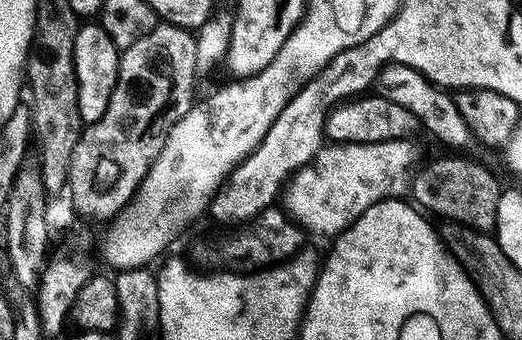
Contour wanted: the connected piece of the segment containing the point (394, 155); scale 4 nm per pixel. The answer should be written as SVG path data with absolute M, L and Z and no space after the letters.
M393 140L375 144L330 142L319 147L312 160L318 168L318 192L304 192L304 184L316 186L316 182L304 182L303 167L293 173L288 184L292 188L298 186L304 194L304 230L318 236L337 237L354 224L364 210L381 200L401 197L402 191L411 187L415 171L412 145L410 140Z

